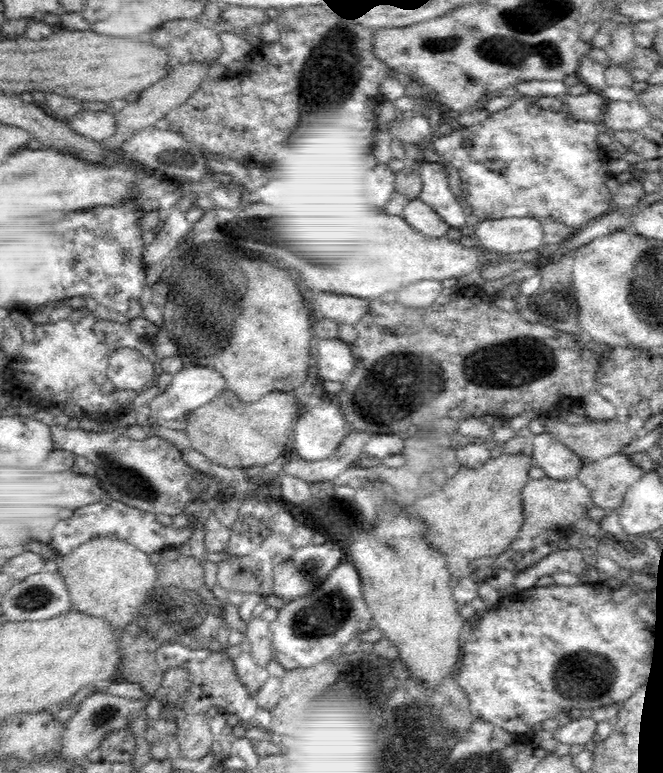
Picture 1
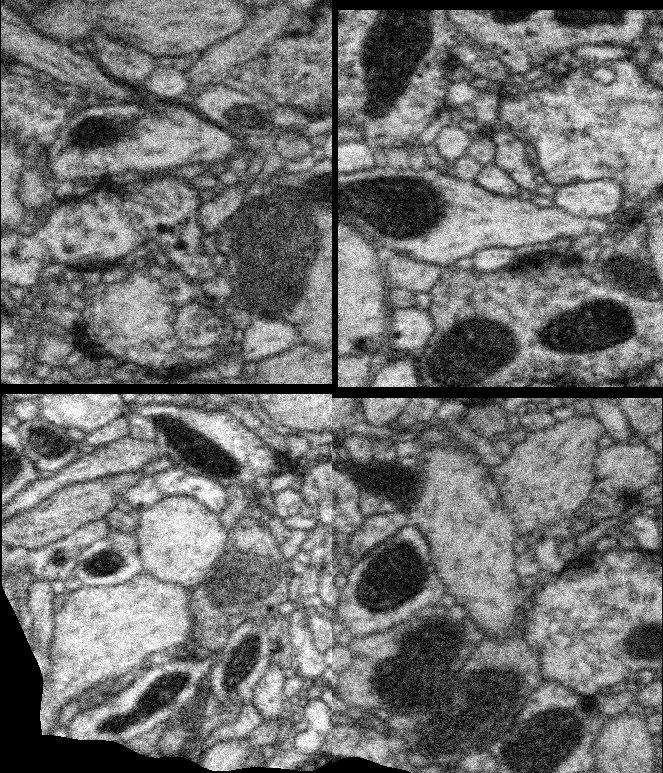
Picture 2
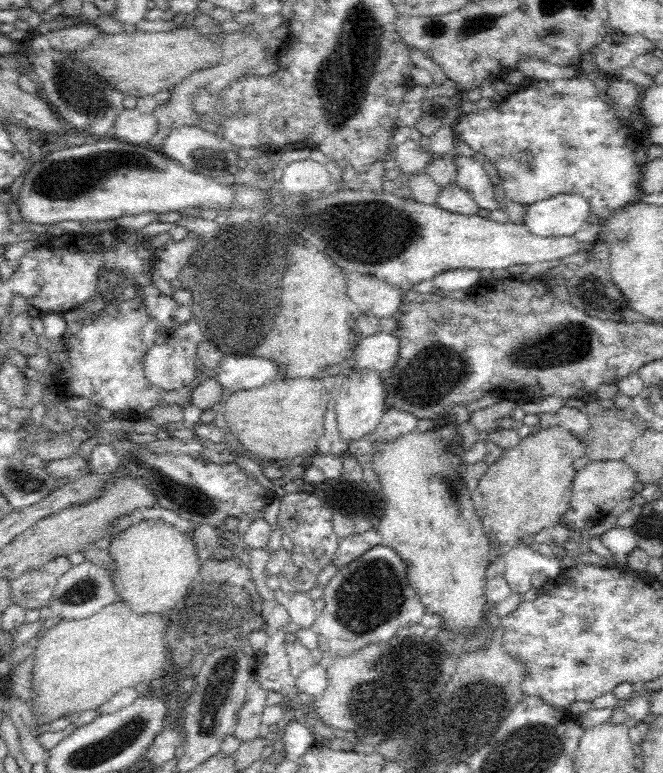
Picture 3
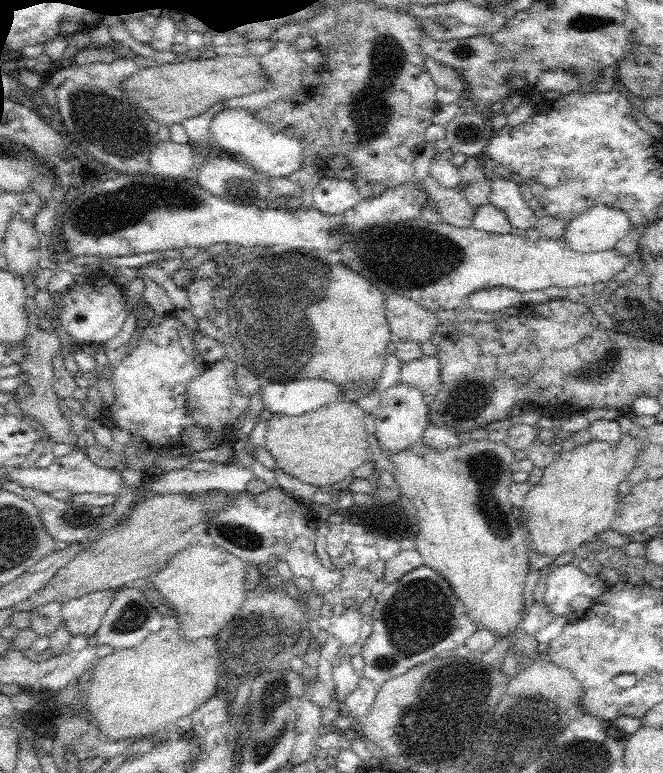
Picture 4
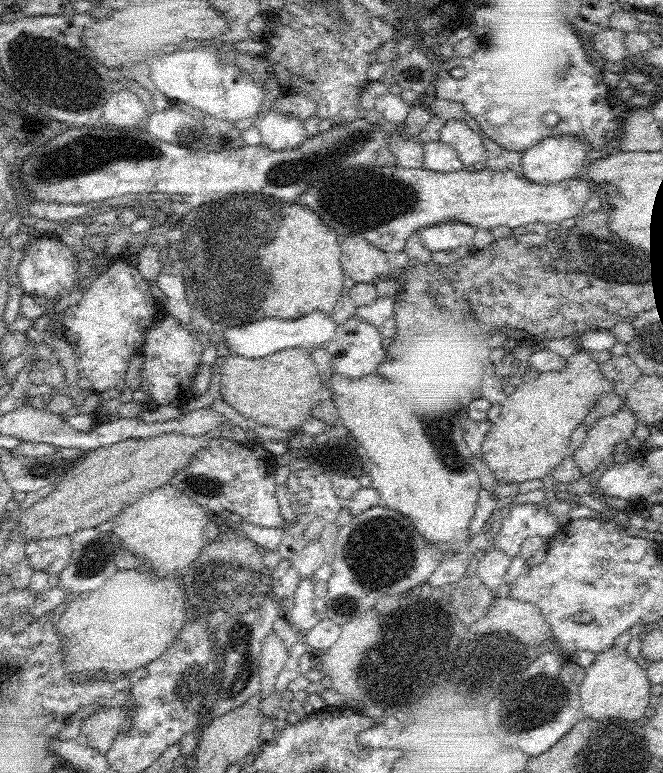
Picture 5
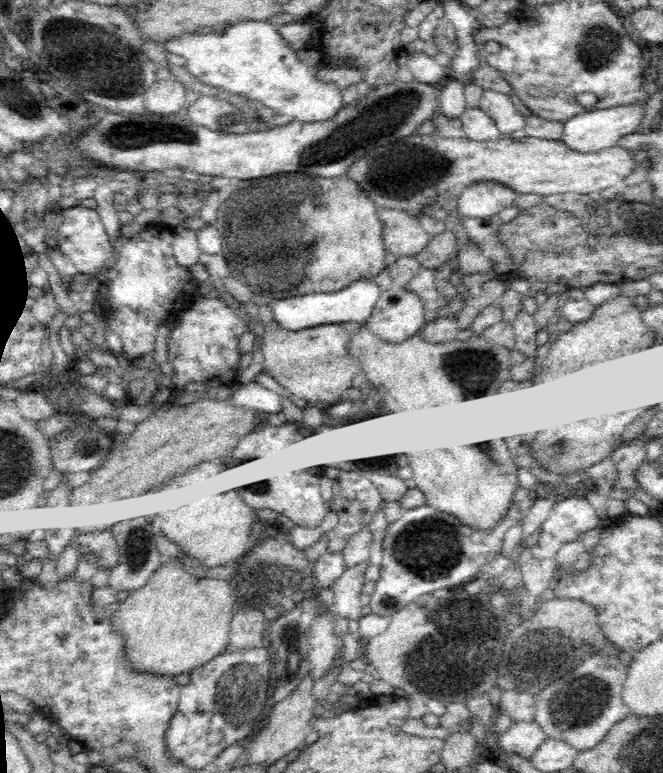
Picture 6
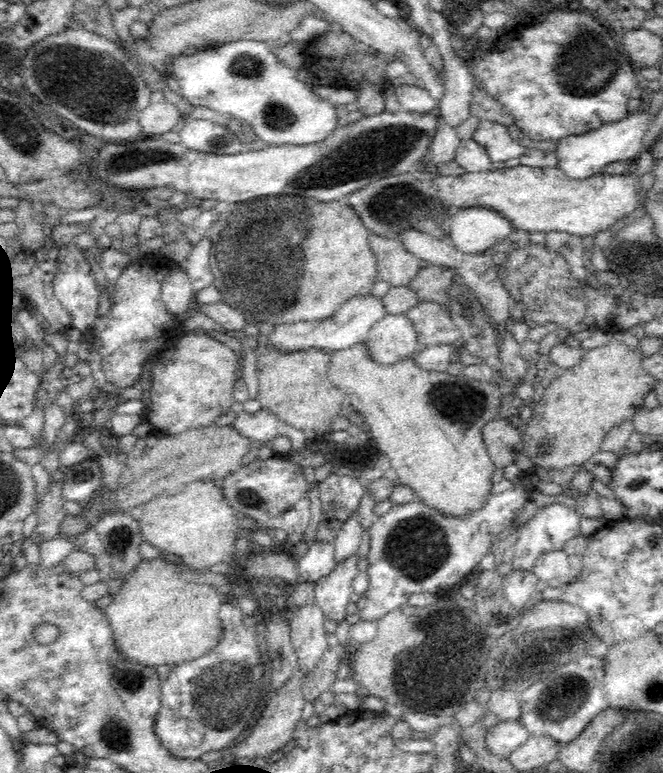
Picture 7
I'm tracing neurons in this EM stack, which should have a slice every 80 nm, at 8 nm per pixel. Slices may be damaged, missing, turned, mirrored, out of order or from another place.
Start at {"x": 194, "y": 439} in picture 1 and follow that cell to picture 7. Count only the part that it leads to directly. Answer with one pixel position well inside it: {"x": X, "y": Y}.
{"x": 294, "y": 385}

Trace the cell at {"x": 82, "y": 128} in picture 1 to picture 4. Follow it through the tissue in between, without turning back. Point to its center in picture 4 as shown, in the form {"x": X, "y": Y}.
{"x": 175, "y": 161}

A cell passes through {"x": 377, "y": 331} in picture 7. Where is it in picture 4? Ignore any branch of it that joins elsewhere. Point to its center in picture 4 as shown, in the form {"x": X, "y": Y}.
{"x": 403, "y": 416}

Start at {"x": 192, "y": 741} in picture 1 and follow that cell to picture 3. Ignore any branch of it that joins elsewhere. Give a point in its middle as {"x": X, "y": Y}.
{"x": 250, "y": 720}

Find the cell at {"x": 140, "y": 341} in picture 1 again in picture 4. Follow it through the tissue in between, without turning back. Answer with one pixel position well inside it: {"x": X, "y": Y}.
{"x": 152, "y": 383}

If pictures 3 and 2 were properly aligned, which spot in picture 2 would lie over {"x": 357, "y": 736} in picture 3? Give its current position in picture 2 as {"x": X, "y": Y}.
{"x": 381, "y": 711}

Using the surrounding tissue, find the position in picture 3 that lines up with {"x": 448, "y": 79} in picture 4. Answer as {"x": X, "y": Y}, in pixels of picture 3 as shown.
{"x": 422, "y": 55}

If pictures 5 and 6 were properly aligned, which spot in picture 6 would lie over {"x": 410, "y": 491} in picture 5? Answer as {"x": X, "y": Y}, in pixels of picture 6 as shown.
{"x": 453, "y": 496}

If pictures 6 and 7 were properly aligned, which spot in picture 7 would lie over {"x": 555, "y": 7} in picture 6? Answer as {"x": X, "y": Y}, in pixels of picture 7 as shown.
{"x": 543, "y": 31}

